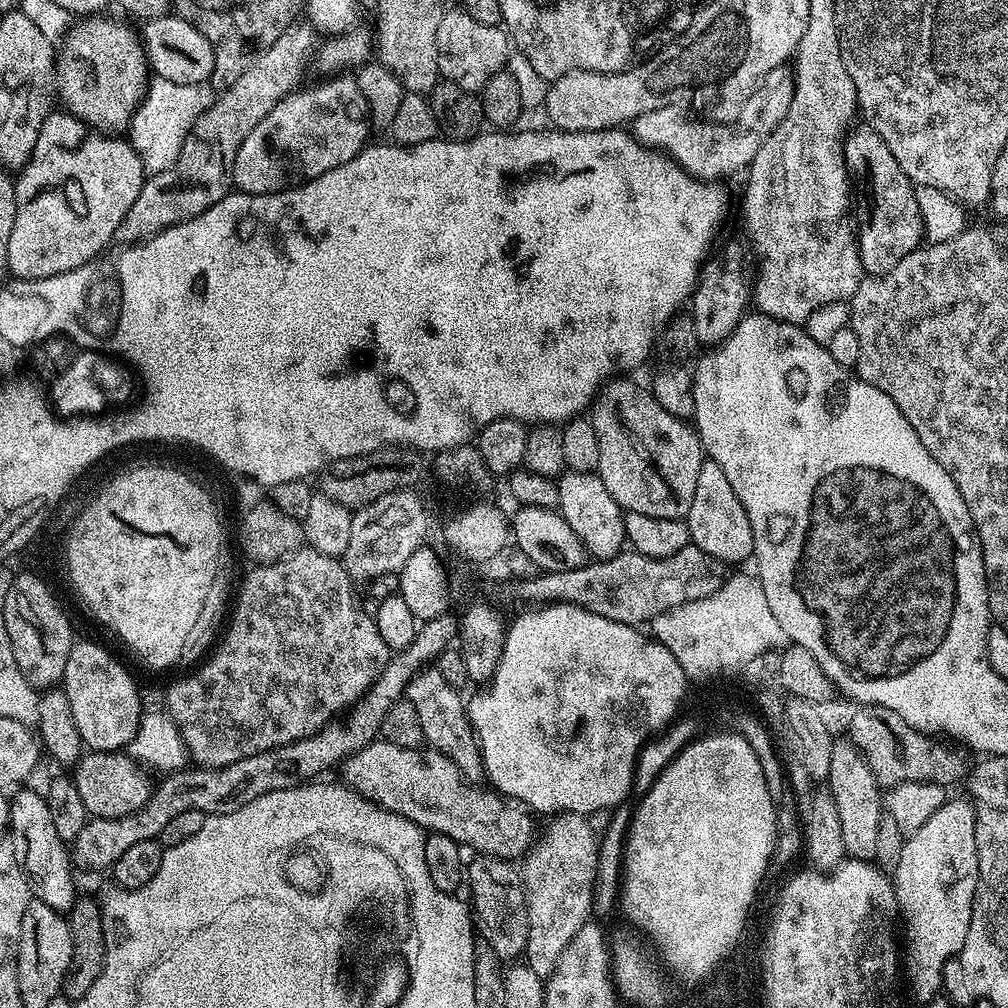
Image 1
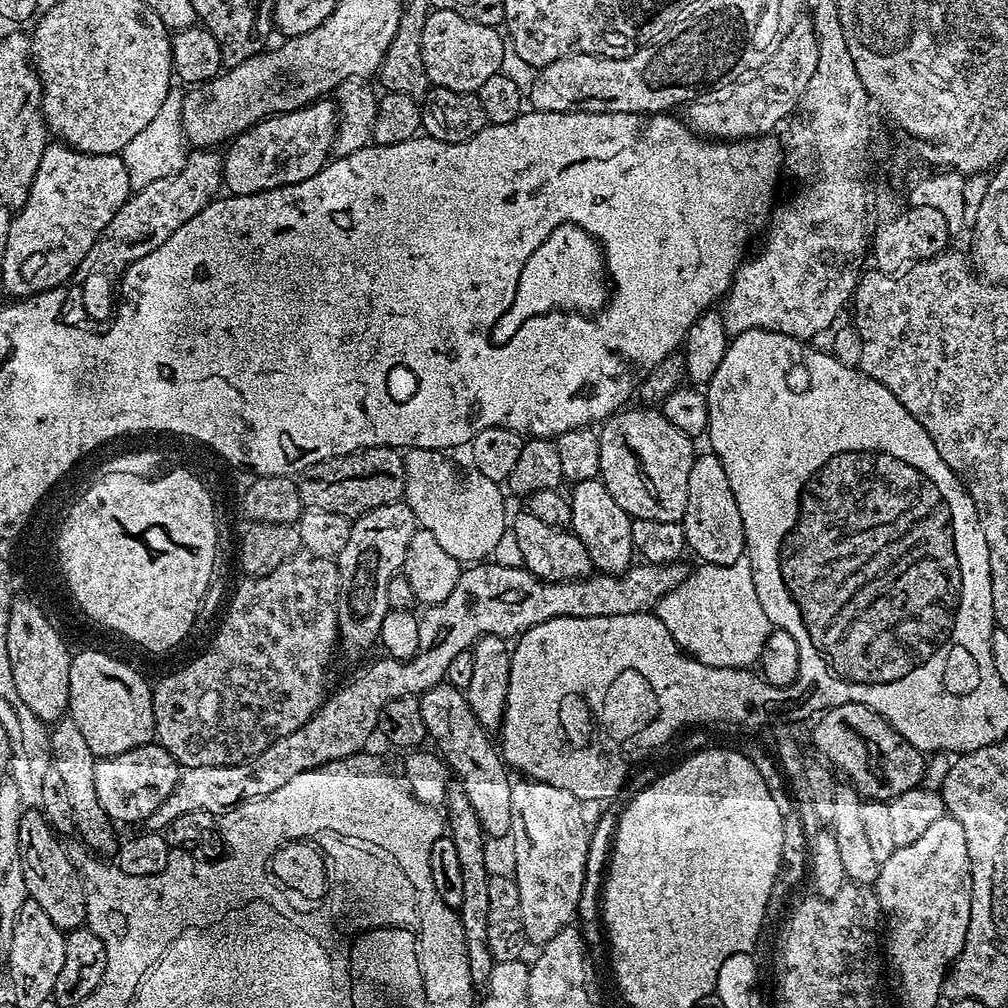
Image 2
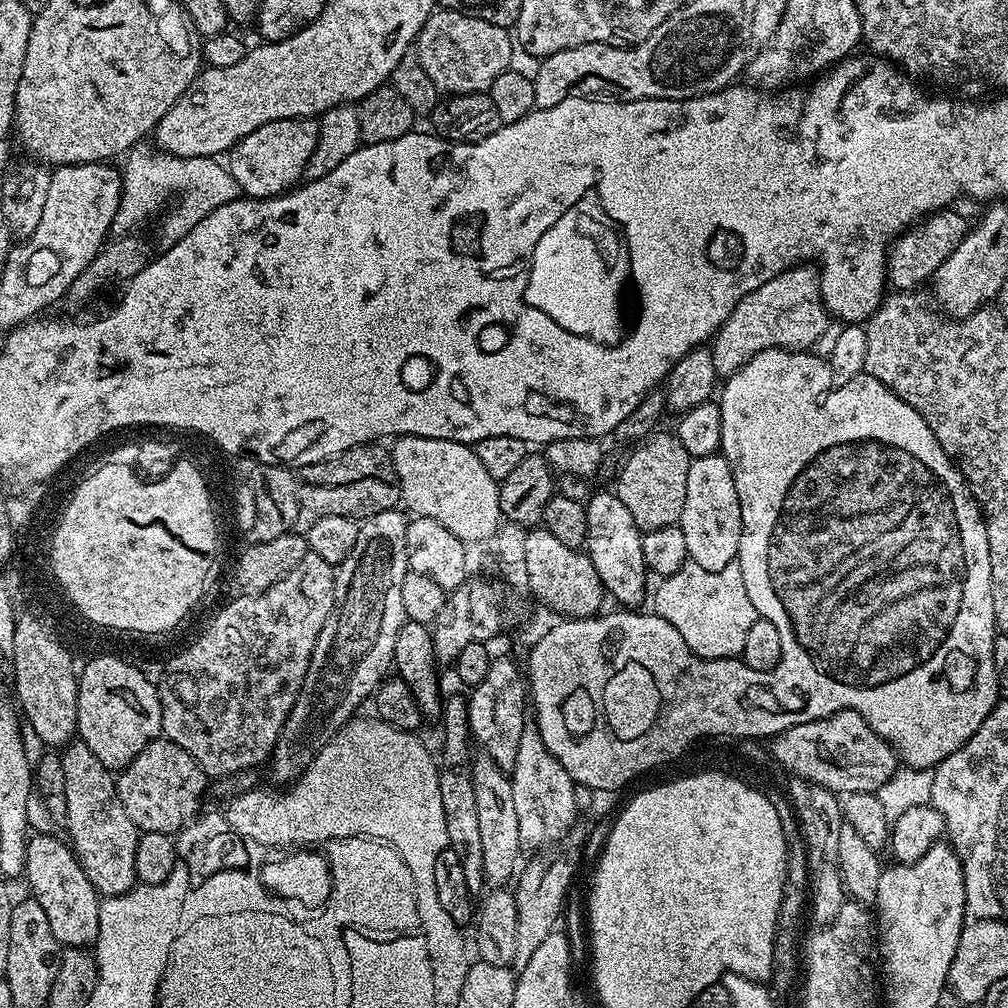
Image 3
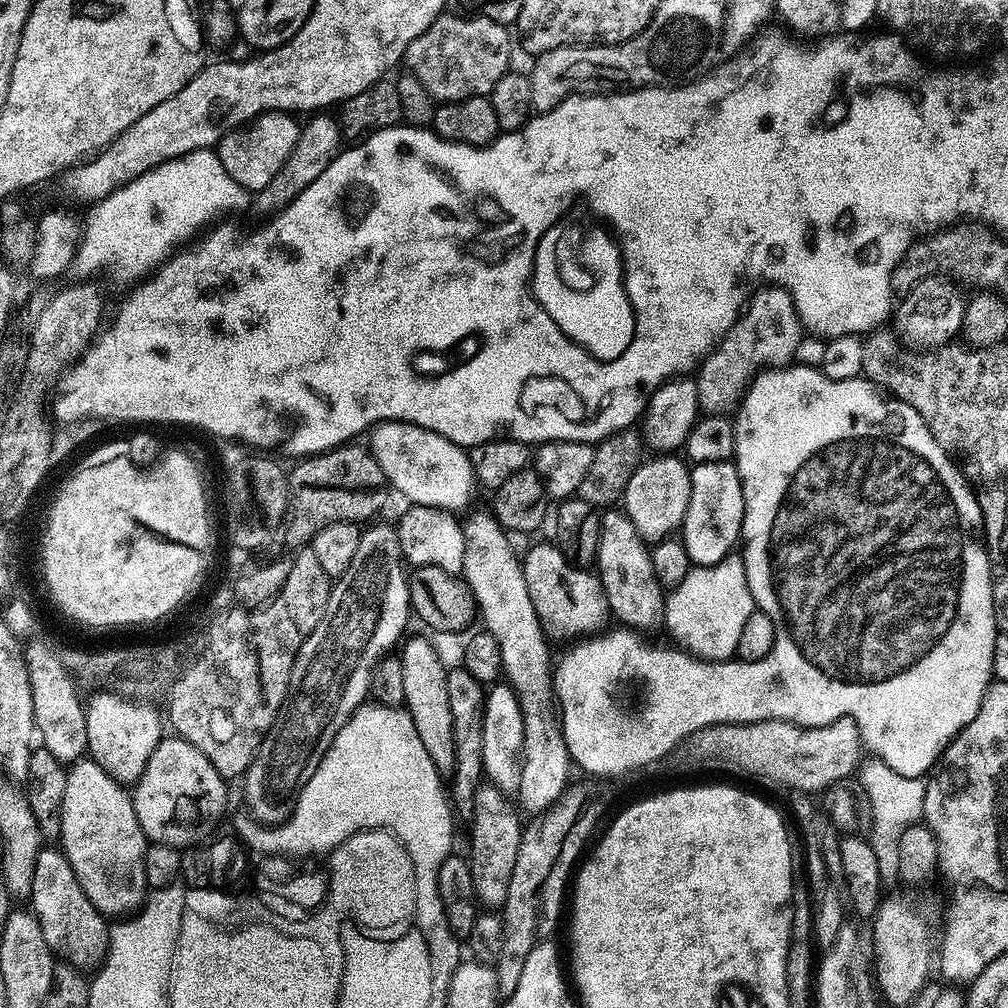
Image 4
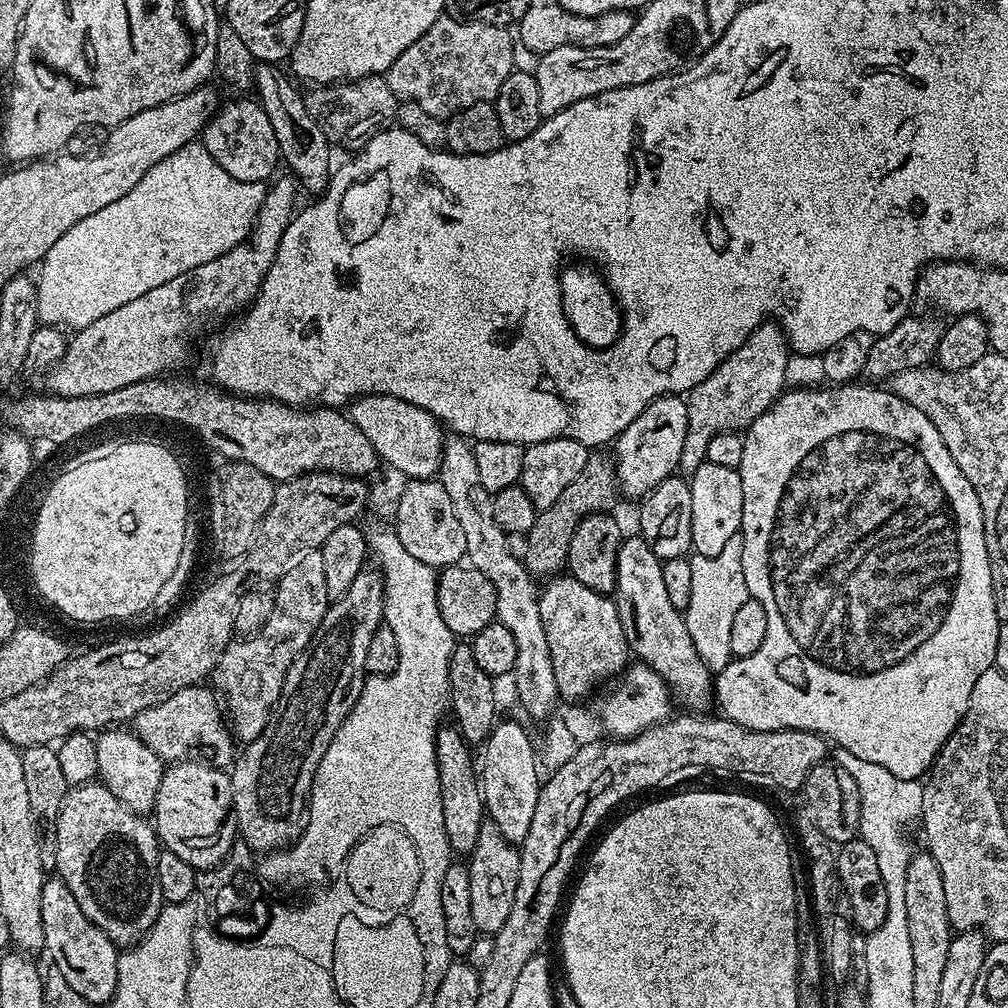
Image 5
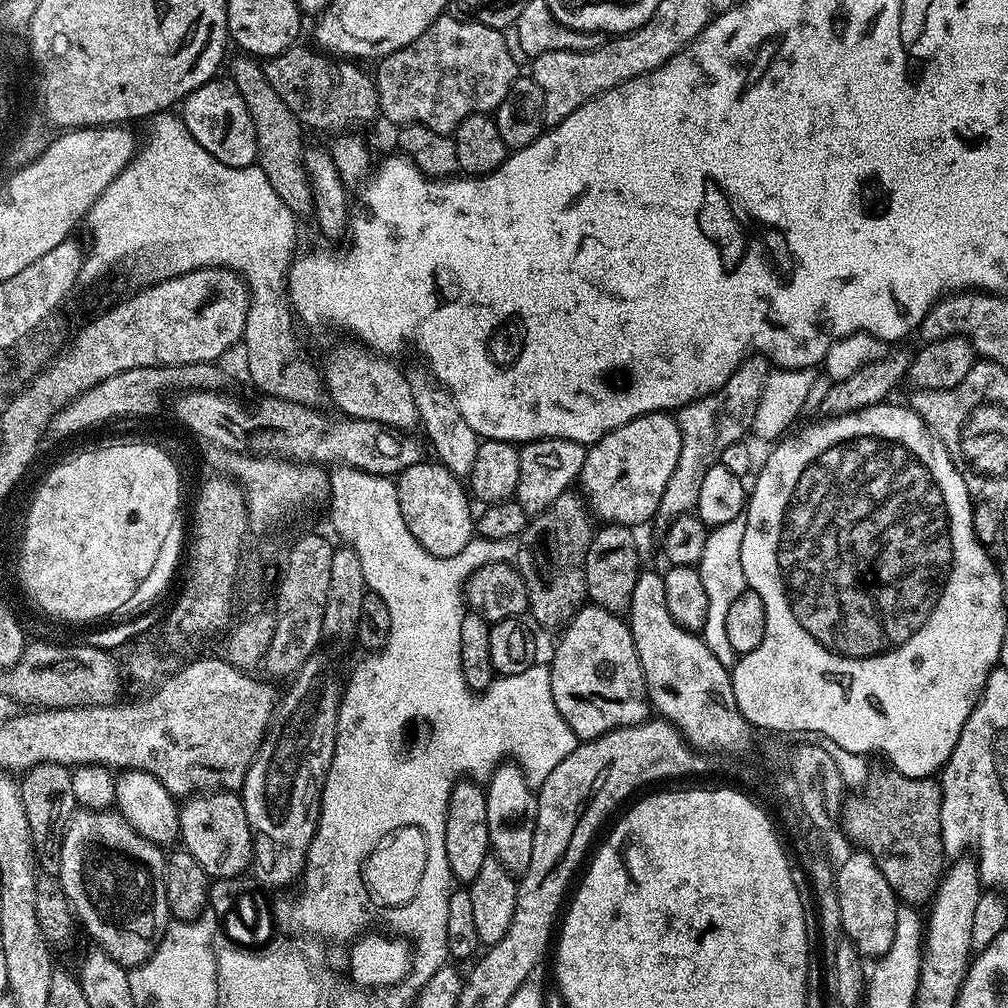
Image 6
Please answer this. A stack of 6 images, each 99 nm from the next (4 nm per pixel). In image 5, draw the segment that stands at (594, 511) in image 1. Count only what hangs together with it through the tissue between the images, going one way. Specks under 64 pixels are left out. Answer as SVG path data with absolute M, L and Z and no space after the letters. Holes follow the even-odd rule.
M638 534L620 541L614 599L618 618L622 618L629 653L662 677L673 701L684 707L681 709L696 714L707 713L711 709L708 707L714 704L714 673L702 662L698 650L694 650L681 609L676 608L666 595L662 562Z

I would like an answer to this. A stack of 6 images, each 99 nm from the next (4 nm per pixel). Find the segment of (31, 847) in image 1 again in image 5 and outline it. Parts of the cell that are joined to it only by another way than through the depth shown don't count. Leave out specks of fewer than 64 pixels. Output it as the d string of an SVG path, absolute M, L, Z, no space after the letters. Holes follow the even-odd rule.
M59 878L45 879L42 886L42 934L43 951L48 952L51 963L62 970L66 982L74 986L77 994L82 994L90 1006L106 1006L114 998L118 986L118 948L112 940L78 906L70 886Z

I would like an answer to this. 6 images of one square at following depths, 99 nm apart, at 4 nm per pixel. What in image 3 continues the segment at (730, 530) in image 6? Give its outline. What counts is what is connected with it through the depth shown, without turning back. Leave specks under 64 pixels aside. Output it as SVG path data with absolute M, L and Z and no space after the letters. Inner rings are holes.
M733 562L725 566L722 570L702 570L702 566L694 563L686 563L682 570L674 574L663 577L660 584L650 596L650 604L657 616L666 618L678 634L682 634L682 639L686 641L686 646L694 650L694 654L704 662L724 662L728 656L739 657L746 646L746 634L750 634L750 626L758 619L754 610L754 602L750 602L750 594L746 594L746 582L742 582L742 570L739 563Z

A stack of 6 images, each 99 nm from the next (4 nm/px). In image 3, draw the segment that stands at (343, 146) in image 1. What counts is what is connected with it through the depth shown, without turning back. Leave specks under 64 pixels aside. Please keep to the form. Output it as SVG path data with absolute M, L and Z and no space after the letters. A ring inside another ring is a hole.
M301 118L266 122L266 126L258 126L258 130L246 134L246 138L231 148L226 160L227 170L234 182L238 182L241 193L248 198L271 198L287 193L301 179L310 154L314 154L319 129L315 119Z

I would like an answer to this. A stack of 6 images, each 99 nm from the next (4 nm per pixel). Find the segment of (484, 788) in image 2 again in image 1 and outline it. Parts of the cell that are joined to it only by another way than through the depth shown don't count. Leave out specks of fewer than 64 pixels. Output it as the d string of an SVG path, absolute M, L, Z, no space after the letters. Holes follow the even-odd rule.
M425 666L412 677L406 689L406 698L414 711L418 713L418 722L422 722L422 734L425 741L437 752L441 752L464 776L470 784L479 785L485 779L484 763L480 747L468 723L468 710L461 689L450 686L446 678L434 666Z

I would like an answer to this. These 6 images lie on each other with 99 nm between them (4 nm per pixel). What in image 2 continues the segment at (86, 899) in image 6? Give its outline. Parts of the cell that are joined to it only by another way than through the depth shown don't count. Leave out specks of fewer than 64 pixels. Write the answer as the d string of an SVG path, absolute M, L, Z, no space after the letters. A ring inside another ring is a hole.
M61 718L51 725L50 750L52 751L52 768L58 770L58 774L65 782L66 791L70 797L72 806L72 819L75 831L93 848L93 853L115 853L118 847L117 829L114 821L108 817L106 810L98 802L98 790L94 788L94 766L97 756L90 750L84 735L78 730L78 726L70 718Z

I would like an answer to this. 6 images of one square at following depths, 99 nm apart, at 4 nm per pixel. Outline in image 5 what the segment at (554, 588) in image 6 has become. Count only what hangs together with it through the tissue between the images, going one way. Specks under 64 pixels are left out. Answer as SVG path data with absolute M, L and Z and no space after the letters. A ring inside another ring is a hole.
M604 450L589 451L586 466L578 473L574 482L558 494L554 506L541 508L536 513L534 526L526 534L526 554L522 558L524 568L533 578L551 578L565 571L570 550L570 538L574 530L578 530L578 522L595 512L611 513L618 497L618 481L616 478L616 461Z

